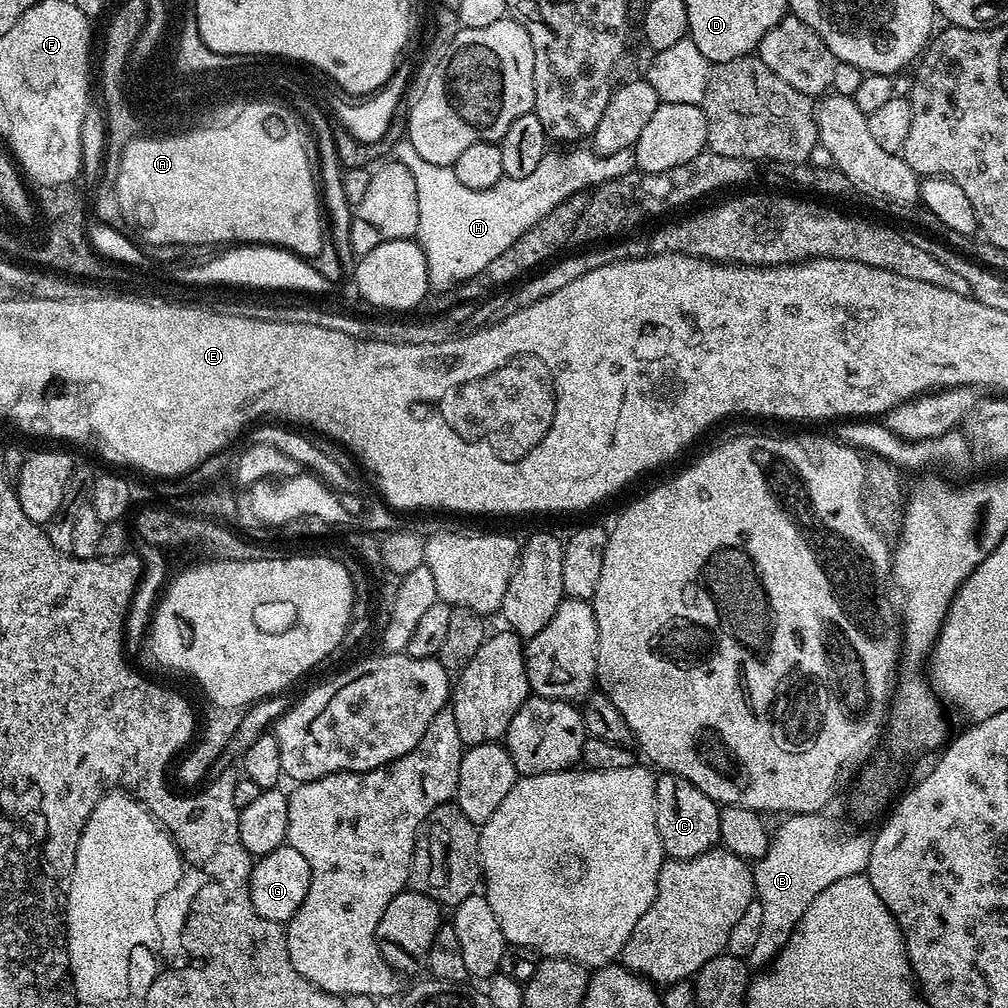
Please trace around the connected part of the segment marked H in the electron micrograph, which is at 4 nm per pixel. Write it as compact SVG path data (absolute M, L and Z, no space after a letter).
M403 139L394 149L395 159L410 170L416 187L416 210L418 220L415 239L418 241L424 259L426 280L436 290L453 289L457 285L477 277L484 272L498 254L506 250L512 242L517 242L524 231L529 230L539 219L546 218L560 203L574 192L583 192L592 184L599 186L613 176L621 176L633 171L634 156L631 151L617 152L614 156L601 156L593 159L593 164L584 164L580 156L573 158L569 164L563 164L552 150L545 151L536 169L526 174L526 178L501 178L489 188L471 188L462 186L451 167L443 164L431 164L412 149L408 139Z

